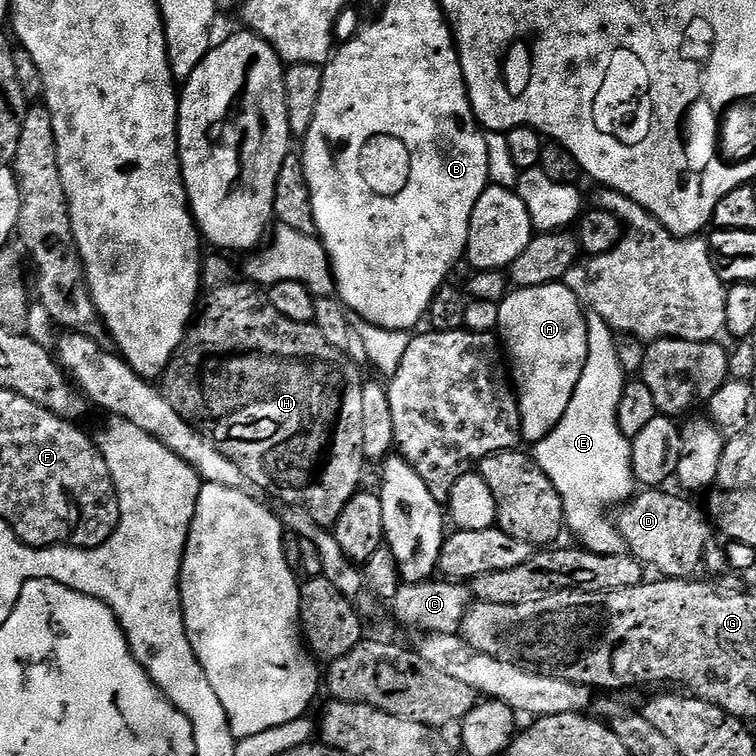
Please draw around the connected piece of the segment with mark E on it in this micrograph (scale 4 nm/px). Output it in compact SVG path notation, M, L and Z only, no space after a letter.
M591 306L585 309L585 320L588 357L582 378L578 378L578 390L574 390L562 422L534 445L534 459L564 500L567 531L572 531L587 551L605 556L625 551L625 547L619 527L608 521L604 511L631 500L638 485L632 473L632 445L618 430L618 398L622 398L626 373L618 366L616 336Z

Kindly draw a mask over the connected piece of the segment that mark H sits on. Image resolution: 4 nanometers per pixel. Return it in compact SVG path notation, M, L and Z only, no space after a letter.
M252 282L238 283L218 285L217 288L209 288L203 293L194 319L184 333L184 340L172 355L168 367L164 369L164 397L166 402L170 402L170 406L174 406L174 410L178 410L178 414L182 414L182 418L191 428L210 440L218 451L230 462L234 462L234 466L238 466L238 470L242 470L249 485L253 484L254 487L269 492L274 499L281 500L288 508L304 509L319 528L331 529L338 522L342 510L346 510L346 502L350 502L350 498L354 498L354 494L362 488L360 479L364 476L364 468L366 469L362 450L362 390L366 383L365 377L360 377L361 369L349 360L347 352L339 352L334 346L330 346L330 342L326 342L326 338L322 338L315 324L290 322L290 318L278 314L278 310L270 306L267 291L263 287Z

